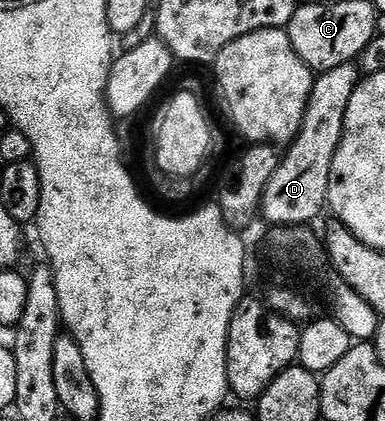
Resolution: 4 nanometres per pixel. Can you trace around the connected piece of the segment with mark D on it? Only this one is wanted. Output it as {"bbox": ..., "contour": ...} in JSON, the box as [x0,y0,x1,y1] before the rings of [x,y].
{"bbox":[261,62,362,216],"contour":[[[354,62],[321,73],[313,83],[307,112],[300,132],[287,147],[285,158],[273,169],[261,213],[268,216],[318,216],[327,207],[330,168],[344,133],[345,114],[354,90],[360,84],[362,71]]]}

